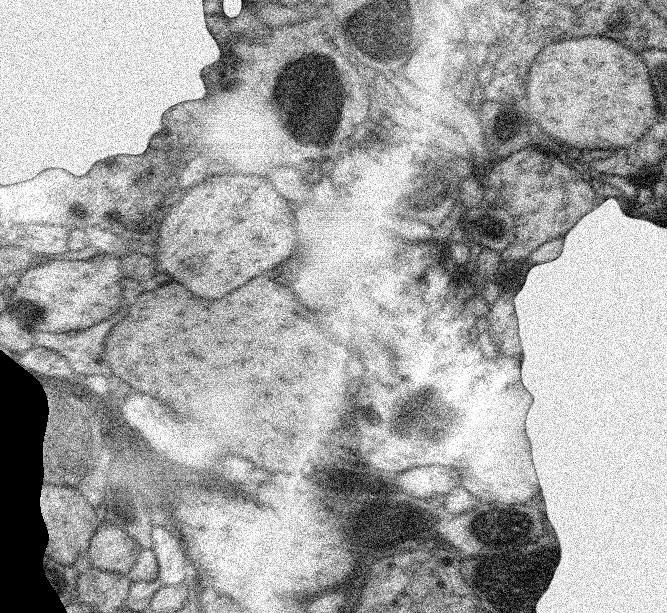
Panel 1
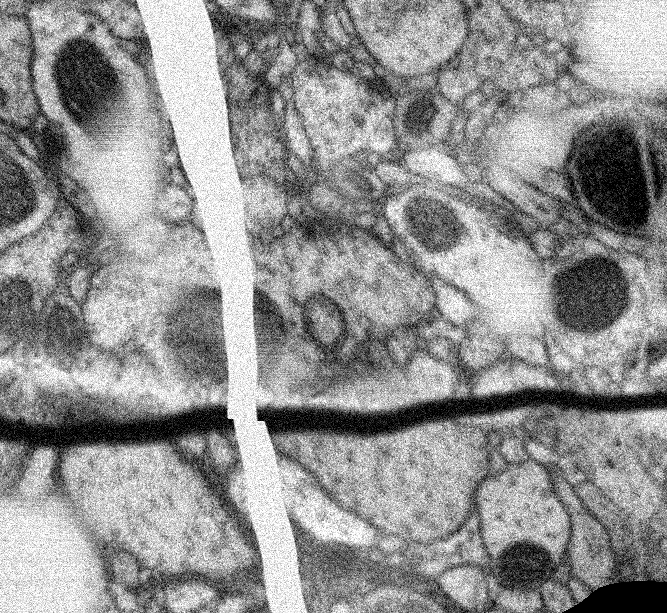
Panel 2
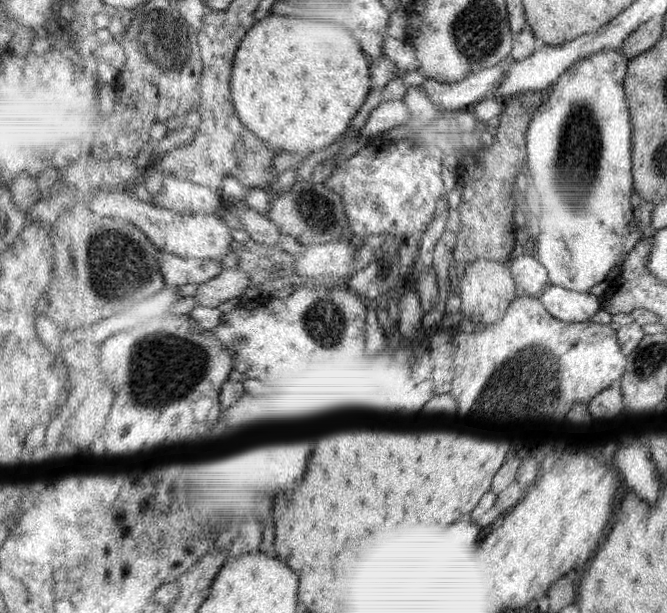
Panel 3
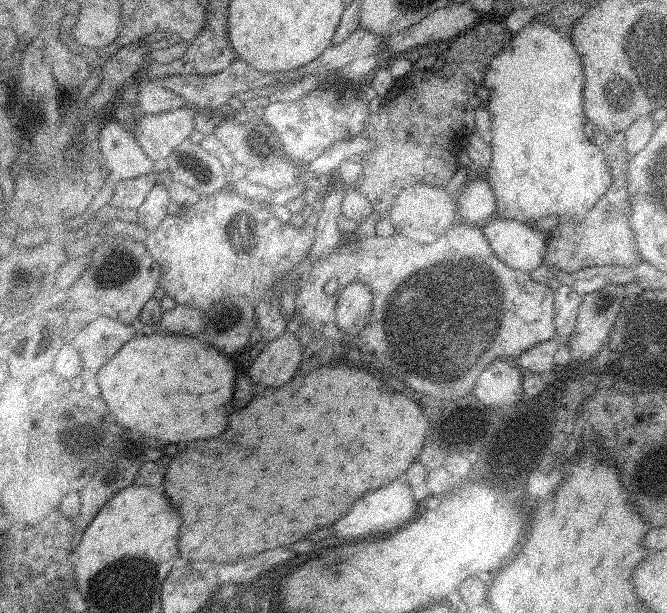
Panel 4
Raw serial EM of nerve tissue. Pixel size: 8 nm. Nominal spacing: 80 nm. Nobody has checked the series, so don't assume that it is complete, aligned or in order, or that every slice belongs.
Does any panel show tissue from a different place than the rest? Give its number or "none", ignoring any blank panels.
none

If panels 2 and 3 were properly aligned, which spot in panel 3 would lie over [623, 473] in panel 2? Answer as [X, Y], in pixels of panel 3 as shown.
[106, 603]

